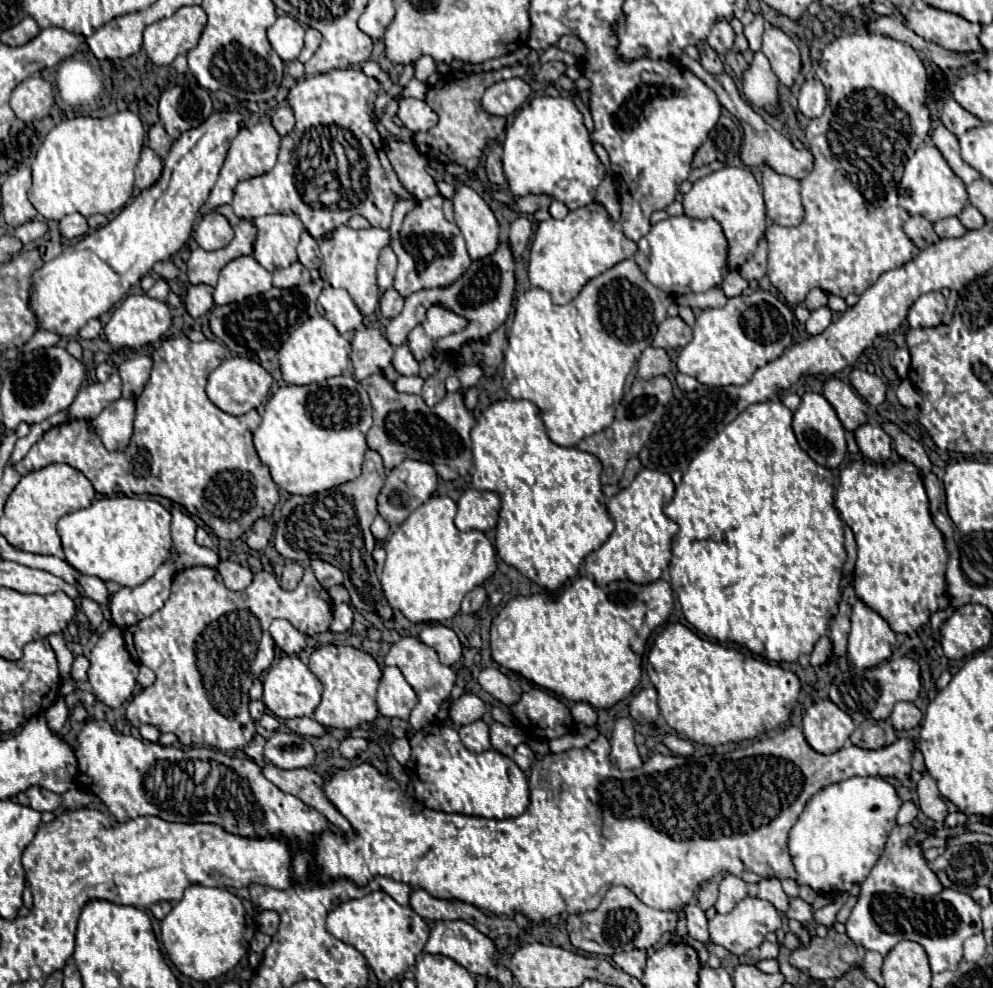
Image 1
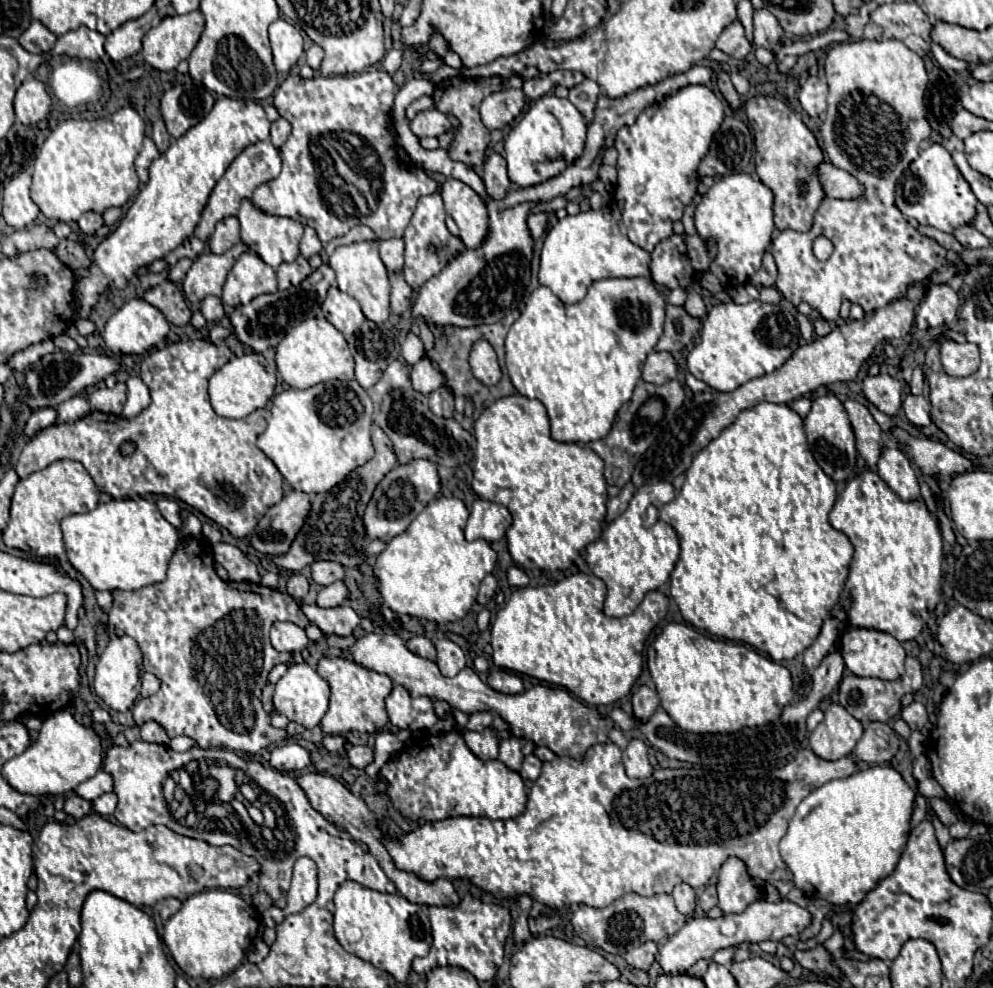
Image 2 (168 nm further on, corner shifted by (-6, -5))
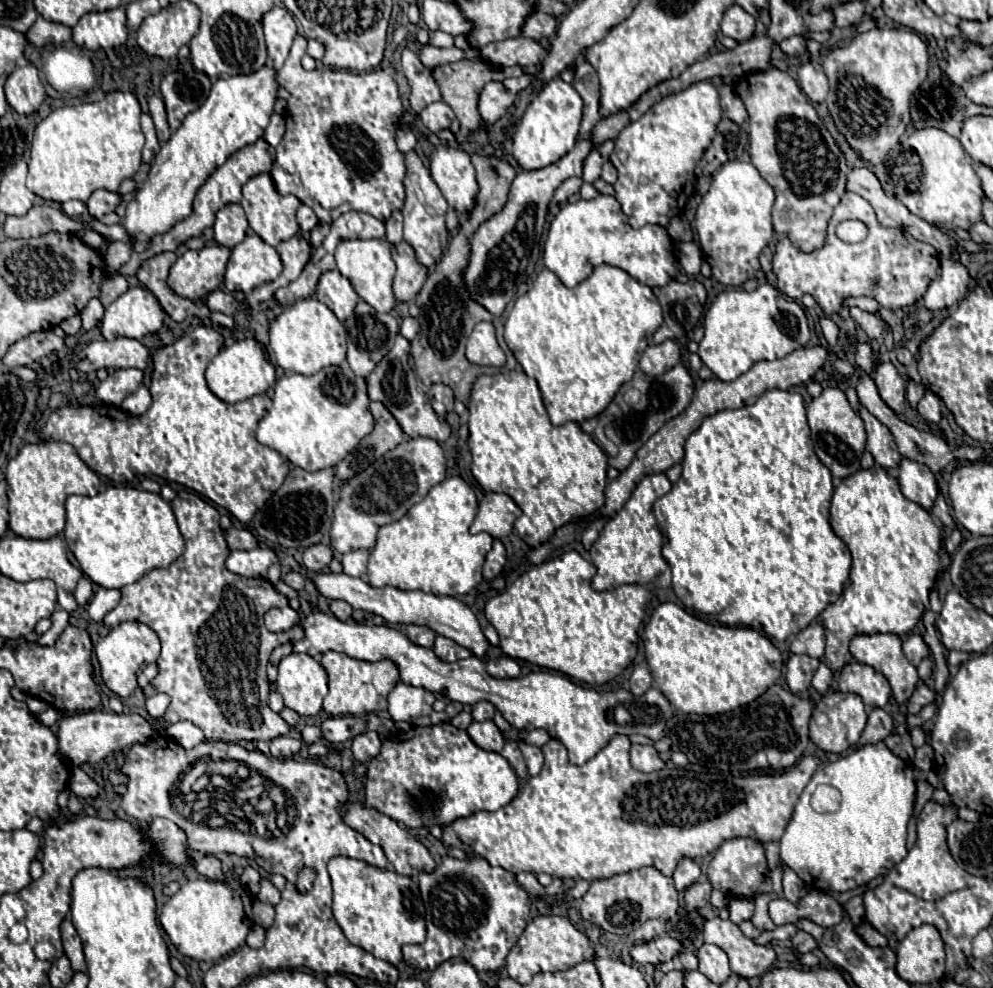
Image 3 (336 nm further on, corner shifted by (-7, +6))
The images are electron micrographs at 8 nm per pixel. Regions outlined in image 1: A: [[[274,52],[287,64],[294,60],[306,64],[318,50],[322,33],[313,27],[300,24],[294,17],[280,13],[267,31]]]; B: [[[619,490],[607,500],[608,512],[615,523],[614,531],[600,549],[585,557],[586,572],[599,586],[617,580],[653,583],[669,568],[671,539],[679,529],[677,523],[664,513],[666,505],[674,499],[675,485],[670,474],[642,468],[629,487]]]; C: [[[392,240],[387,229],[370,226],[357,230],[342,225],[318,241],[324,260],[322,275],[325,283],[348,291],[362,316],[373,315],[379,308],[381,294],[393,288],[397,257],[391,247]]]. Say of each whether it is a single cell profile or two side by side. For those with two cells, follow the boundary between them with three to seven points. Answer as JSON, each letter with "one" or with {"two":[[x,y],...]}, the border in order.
{"A":{"two":[[305,28],[304,43],[297,59]]},"B":"one","C":{"two":[[390,246],[387,245],[377,258],[376,285],[380,294]]}}

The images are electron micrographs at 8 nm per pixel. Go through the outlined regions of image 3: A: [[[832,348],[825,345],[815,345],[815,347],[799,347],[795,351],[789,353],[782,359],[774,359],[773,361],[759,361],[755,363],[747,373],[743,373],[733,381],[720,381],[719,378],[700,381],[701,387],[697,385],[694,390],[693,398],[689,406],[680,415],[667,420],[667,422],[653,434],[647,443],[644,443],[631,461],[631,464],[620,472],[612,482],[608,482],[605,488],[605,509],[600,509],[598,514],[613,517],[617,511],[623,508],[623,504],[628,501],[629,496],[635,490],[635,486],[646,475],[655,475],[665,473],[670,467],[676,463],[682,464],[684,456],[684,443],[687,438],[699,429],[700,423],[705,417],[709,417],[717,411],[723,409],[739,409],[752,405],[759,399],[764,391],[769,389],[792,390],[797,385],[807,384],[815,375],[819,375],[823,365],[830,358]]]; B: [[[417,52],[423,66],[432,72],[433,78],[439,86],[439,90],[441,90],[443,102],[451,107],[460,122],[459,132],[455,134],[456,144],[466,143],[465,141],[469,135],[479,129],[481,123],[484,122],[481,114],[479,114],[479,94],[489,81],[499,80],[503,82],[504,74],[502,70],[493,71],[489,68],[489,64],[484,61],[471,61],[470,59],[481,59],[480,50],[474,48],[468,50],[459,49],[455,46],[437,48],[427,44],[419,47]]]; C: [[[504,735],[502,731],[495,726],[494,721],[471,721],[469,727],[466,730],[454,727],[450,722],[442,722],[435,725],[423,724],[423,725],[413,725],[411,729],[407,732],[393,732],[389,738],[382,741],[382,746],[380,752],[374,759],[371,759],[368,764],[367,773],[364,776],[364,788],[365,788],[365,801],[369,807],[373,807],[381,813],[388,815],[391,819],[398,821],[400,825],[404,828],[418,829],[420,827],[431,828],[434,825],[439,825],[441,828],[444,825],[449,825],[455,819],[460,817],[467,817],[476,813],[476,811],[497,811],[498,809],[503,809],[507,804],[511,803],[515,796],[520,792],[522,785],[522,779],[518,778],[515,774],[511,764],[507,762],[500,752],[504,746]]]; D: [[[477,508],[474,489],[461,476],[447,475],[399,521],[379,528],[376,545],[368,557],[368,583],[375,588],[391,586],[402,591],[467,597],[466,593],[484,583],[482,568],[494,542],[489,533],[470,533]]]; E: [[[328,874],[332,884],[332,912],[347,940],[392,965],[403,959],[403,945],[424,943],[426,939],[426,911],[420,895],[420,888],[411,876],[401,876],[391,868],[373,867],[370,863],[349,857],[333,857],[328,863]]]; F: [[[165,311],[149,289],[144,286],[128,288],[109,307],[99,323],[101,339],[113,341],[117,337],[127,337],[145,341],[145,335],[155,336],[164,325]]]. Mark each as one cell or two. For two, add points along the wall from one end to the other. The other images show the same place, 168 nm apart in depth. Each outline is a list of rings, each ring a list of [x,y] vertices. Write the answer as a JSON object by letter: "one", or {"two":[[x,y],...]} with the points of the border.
{"A":"one","B":{"two":[[469,60],[462,58],[446,62],[437,66],[432,72]]},"C":{"two":[[466,729],[468,736],[478,746],[486,750],[499,752]]},"D":"one","E":"one","F":"one"}

